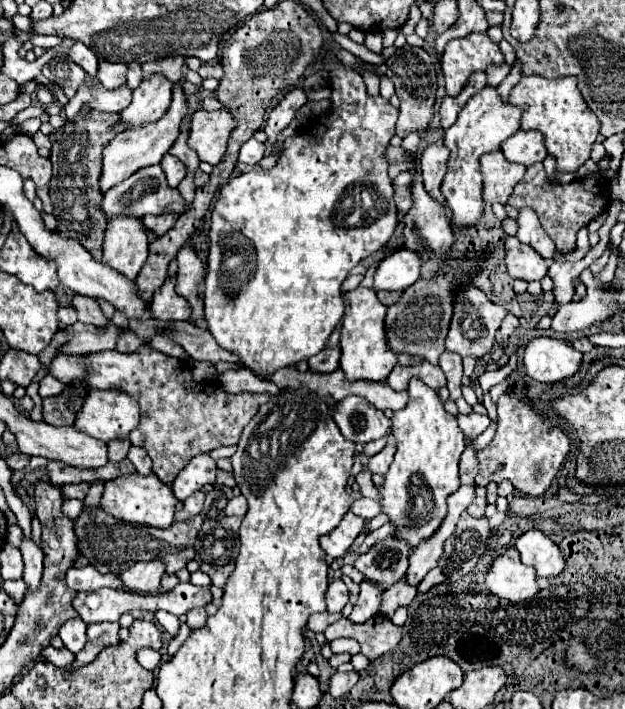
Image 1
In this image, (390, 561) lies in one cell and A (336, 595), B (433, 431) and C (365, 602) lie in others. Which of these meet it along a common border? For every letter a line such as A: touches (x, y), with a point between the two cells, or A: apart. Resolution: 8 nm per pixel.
A: apart
B: touches (403, 540)
C: touches (373, 583)

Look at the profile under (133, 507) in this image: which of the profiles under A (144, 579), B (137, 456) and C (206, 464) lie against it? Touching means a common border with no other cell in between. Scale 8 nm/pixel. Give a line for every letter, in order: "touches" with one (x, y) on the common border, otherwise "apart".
A: apart
B: touches (143, 475)
C: touches (175, 496)

